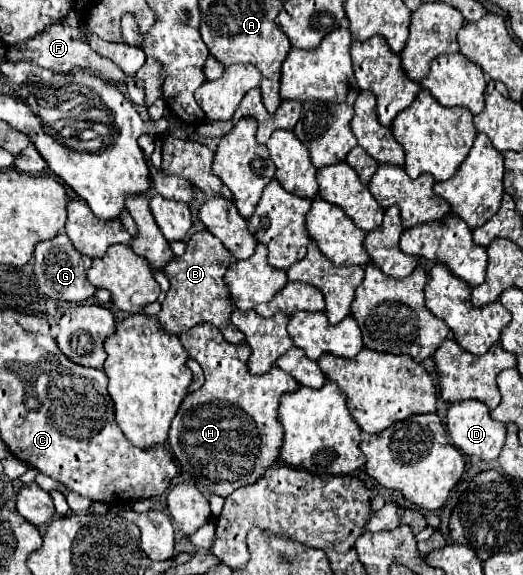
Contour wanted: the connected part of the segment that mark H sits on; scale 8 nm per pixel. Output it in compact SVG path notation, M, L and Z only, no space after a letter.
M202 322L192 326L190 330L180 334L180 342L190 354L190 358L194 358L202 366L206 382L200 390L188 394L182 402L176 418L172 420L168 444L176 456L186 456L182 460L176 460L180 466L180 476L186 484L196 486L200 492L208 496L218 494L226 498L236 488L254 484L278 460L280 448L284 444L282 426L278 424L278 404L284 394L298 390L300 386L296 384L296 380L292 380L292 376L288 376L284 370L276 366L272 368L272 372L264 376L254 376L252 372L248 372L248 356L252 352L248 344L228 344L214 324Z

